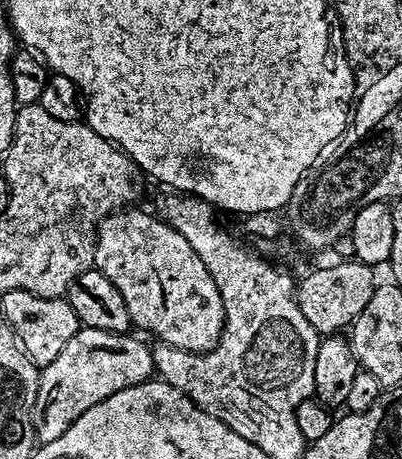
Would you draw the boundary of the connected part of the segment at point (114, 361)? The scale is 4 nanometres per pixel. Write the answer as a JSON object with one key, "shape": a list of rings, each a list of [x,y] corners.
{"shape":[[[80,328],[62,347],[54,363],[40,369],[38,395],[32,412],[37,442],[53,441],[62,435],[94,403],[102,403],[114,391],[134,387],[153,376],[152,351],[149,342],[139,341],[131,332],[115,333],[101,329]]]}

